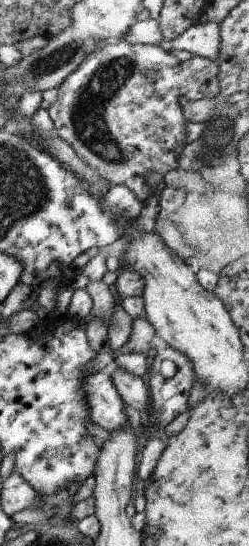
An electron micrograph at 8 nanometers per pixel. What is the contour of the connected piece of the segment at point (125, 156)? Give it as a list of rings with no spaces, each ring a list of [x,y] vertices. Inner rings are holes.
[[[122,41],[108,42],[104,47],[98,47],[94,49],[84,60],[72,71],[64,80],[57,86],[51,89],[46,89],[41,93],[42,107],[48,113],[50,120],[53,122],[53,128],[57,132],[57,135],[62,141],[68,143],[70,148],[76,153],[76,156],[84,162],[92,171],[97,173],[99,177],[104,179],[110,184],[110,186],[124,185],[128,187],[143,204],[143,200],[146,198],[146,187],[143,174],[146,171],[161,172],[163,175],[168,170],[177,168],[177,158],[184,151],[185,143],[182,141],[184,138],[184,123],[187,120],[182,116],[181,106],[185,101],[197,101],[200,99],[210,99],[219,94],[219,86],[217,81],[218,65],[214,61],[208,59],[193,56],[188,58],[186,63],[181,63],[171,54],[171,51],[166,51],[160,47],[160,45],[143,45],[134,43],[132,45],[125,44]],[[148,69],[154,69],[158,72],[156,81],[152,84],[146,82],[144,78],[144,71]]]

